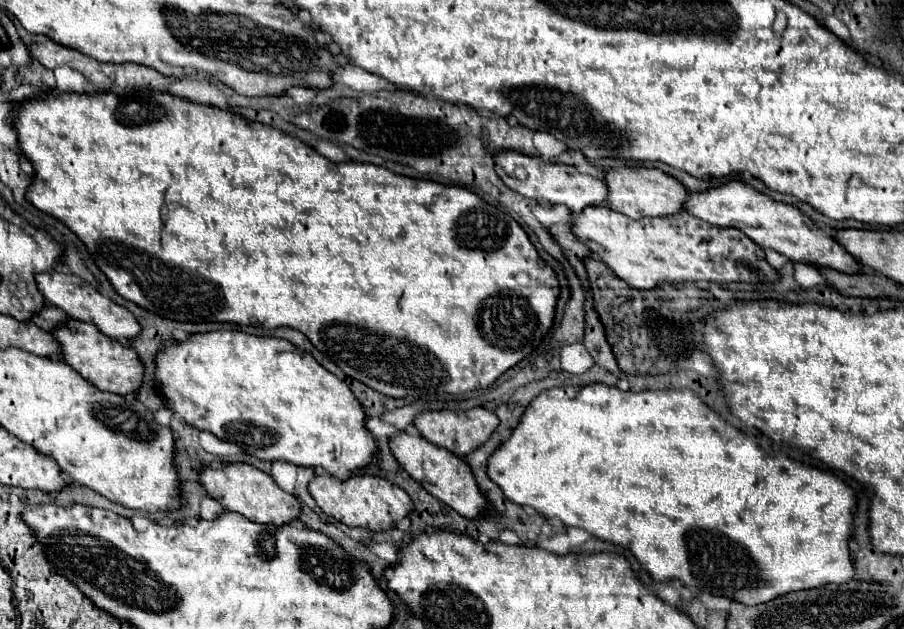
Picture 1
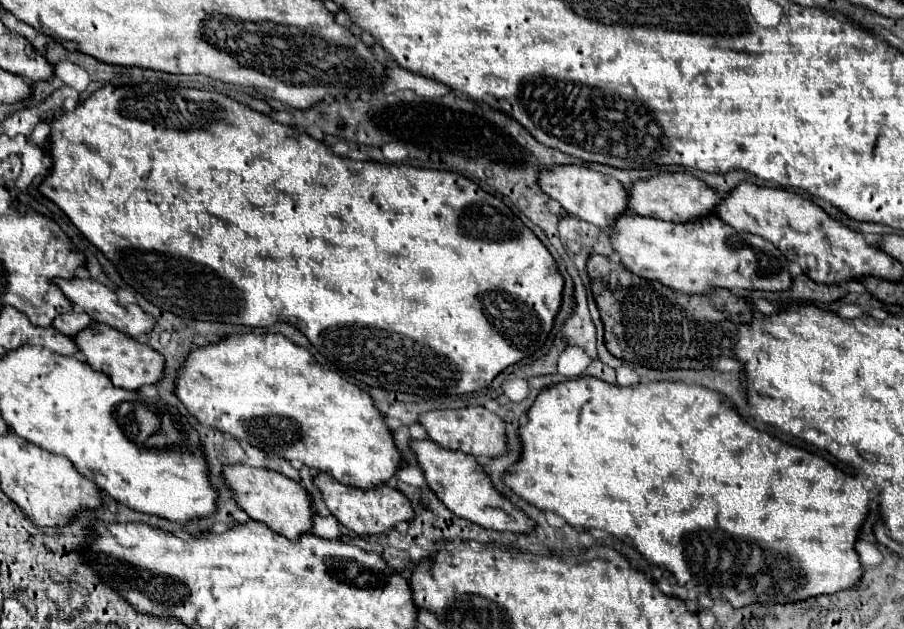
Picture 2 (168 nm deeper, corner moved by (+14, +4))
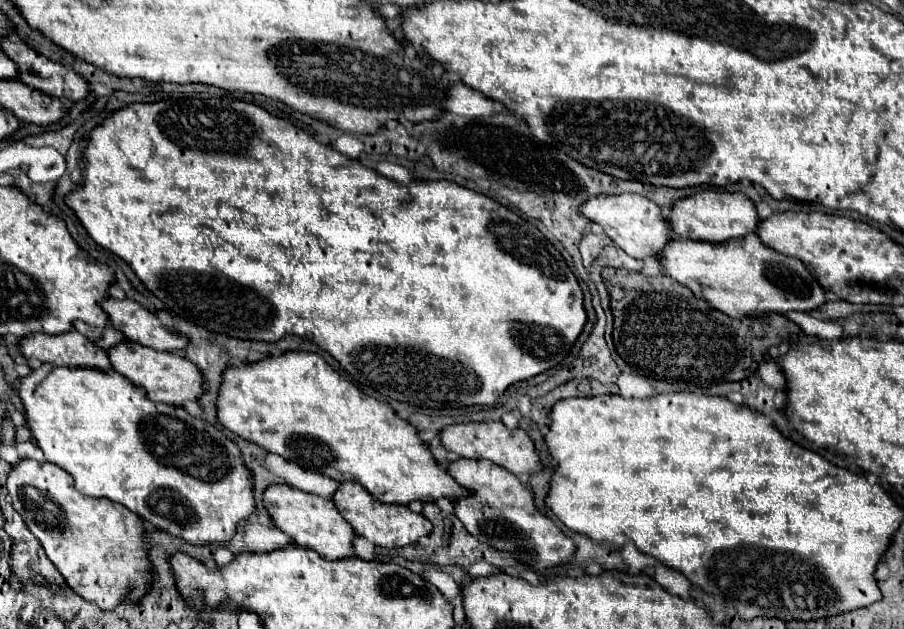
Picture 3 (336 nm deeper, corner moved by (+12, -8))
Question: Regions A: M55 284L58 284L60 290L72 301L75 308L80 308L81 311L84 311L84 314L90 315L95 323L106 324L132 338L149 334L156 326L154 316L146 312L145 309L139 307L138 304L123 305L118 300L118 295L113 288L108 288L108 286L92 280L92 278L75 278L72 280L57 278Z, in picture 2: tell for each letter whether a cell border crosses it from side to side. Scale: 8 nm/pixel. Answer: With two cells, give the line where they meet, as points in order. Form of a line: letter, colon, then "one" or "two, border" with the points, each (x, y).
A: one

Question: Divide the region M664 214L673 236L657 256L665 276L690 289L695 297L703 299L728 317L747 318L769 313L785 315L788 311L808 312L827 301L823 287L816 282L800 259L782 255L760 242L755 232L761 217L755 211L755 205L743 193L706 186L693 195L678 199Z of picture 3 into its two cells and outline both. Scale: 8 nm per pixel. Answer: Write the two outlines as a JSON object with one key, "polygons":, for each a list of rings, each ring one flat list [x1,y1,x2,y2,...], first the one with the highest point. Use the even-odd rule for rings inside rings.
{"polygons":[[[710,186,704,187,693,195,678,199,664,211,664,214,673,238,711,243,721,243,752,234,757,231,757,224,761,220,755,211,755,205,743,193,732,193,726,189,714,189]],[[755,232,721,243,673,238,664,245,657,259,660,267,664,269,665,276,690,289,695,297,703,299,712,308,725,313,728,317,747,318,769,313,785,315,788,311,808,312,821,307,827,301,823,287,816,282,800,259,787,257,763,245]]]}

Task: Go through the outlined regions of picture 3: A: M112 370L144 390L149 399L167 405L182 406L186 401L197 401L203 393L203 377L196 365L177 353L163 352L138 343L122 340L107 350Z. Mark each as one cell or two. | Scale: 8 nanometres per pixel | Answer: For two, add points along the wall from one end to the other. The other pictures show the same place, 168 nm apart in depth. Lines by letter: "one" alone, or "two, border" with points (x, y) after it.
A: one

